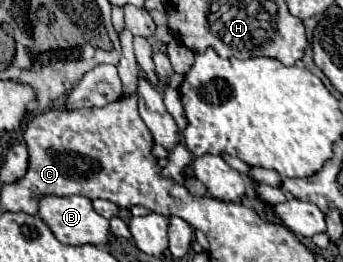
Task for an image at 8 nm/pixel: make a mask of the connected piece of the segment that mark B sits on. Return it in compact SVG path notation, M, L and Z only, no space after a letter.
M46 195L38 201L38 215L50 227L54 237L66 245L108 245L110 241L110 225L108 219L98 215L88 197L70 195L70 197L54 197Z

